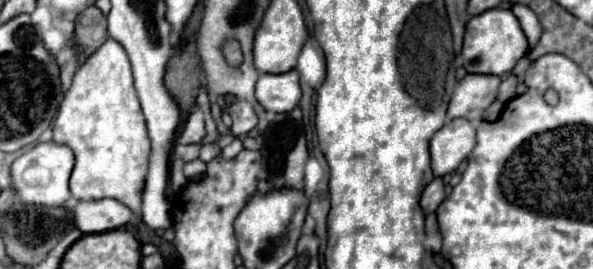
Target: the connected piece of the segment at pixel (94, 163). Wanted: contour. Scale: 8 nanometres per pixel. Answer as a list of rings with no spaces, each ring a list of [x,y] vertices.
[[[113,38],[105,40],[75,72],[71,88],[59,106],[59,114],[53,126],[53,142],[65,144],[75,154],[75,166],[69,180],[69,190],[75,200],[103,200],[115,198],[133,212],[141,212],[141,196],[145,182],[145,156],[149,156],[149,138],[145,136],[145,118],[141,112],[139,96],[133,86],[131,64],[125,48]]]

